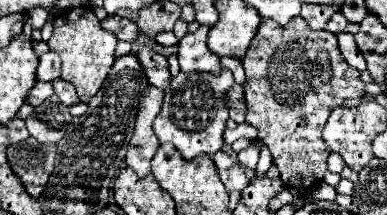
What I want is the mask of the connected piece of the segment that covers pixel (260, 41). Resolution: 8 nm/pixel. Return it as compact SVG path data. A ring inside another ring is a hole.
M296 16L292 18L286 26L276 24L274 20L266 18L262 20L252 46L248 48L248 54L242 58L244 70L246 70L246 84L244 84L244 94L246 94L246 122L258 128L260 140L270 148L274 164L280 168L280 178L286 188L292 190L308 190L316 182L320 182L327 172L327 158L330 154L329 147L322 138L322 131L326 116L340 106L348 98L362 98L364 96L364 82L360 80L360 72L348 66L340 54L338 40L334 34L326 30L312 30L304 18Z

